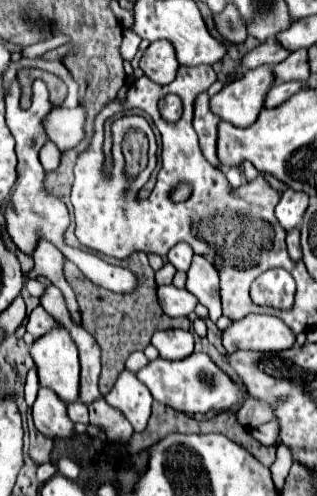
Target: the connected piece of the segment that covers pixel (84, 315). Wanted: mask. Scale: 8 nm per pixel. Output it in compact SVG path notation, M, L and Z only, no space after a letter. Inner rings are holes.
M135 251L131 257L119 261L121 267L131 269L137 277L139 277L139 289L133 289L131 293L113 293L107 289L101 289L97 285L93 285L89 279L83 277L83 273L79 273L79 269L65 261L65 277L67 283L73 287L79 309L81 309L81 319L83 319L83 329L87 329L95 341L101 347L101 361L103 361L103 369L101 369L101 377L99 377L99 391L103 395L109 393L109 389L115 385L117 375L123 371L127 357L133 351L143 351L149 341L151 335L155 331L161 329L189 329L191 321L187 317L179 317L173 319L169 315L165 315L157 303L157 283L155 283L155 271L151 269L147 255Z

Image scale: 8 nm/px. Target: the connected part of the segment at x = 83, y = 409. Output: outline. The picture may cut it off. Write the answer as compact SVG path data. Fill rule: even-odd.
M81 401L69 403L69 405L67 405L67 413L69 413L69 419L71 419L73 423L89 423L87 405L85 405L85 403L81 403Z

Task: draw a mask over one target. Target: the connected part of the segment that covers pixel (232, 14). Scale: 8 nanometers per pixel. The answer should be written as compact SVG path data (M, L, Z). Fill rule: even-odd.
M227 5L223 13L215 15L215 25L217 25L217 31L219 31L225 39L229 39L231 43L241 43L241 41L245 41L245 37L247 37L243 19L241 19L239 11L235 9L235 5Z

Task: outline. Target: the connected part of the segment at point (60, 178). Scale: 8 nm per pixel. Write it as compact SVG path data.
M83 141L79 147L63 153L63 159L61 159L59 169L53 171L53 173L47 173L47 191L53 193L55 197L63 199L67 205L69 205L69 193L71 193L71 185L73 185L73 167L75 167L77 155L83 153L83 149L87 145L89 143Z

